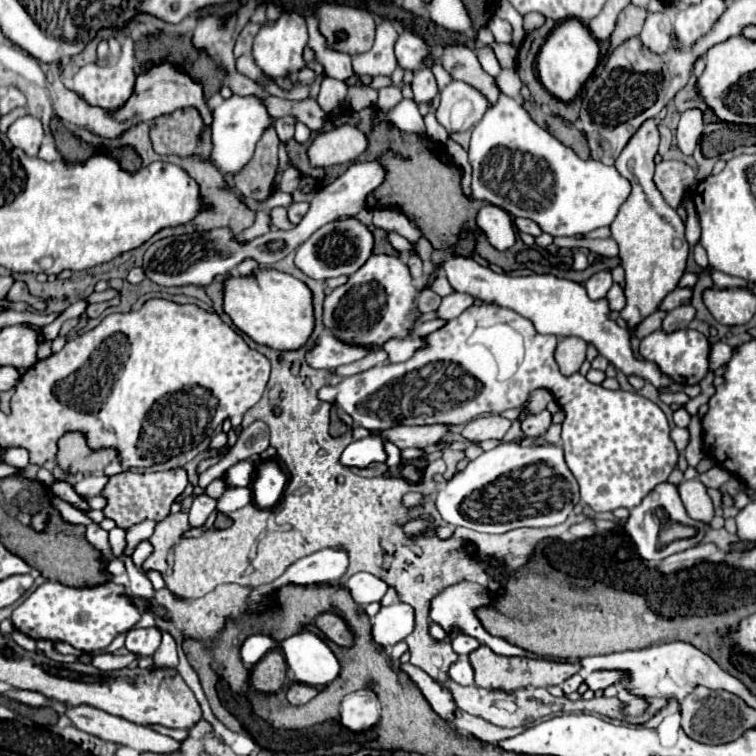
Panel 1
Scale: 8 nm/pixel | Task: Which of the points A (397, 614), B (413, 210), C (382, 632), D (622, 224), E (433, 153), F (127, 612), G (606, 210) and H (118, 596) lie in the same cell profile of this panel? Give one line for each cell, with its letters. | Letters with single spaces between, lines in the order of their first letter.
A C
B E
D
F H
G

